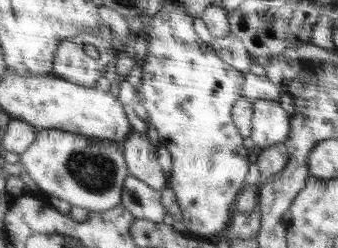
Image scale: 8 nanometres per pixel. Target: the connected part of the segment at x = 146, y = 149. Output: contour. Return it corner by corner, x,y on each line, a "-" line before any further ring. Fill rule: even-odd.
131,129
122,144
124,145
124,160
129,174
159,191
169,185
166,175
159,166
158,147
151,143
147,133

